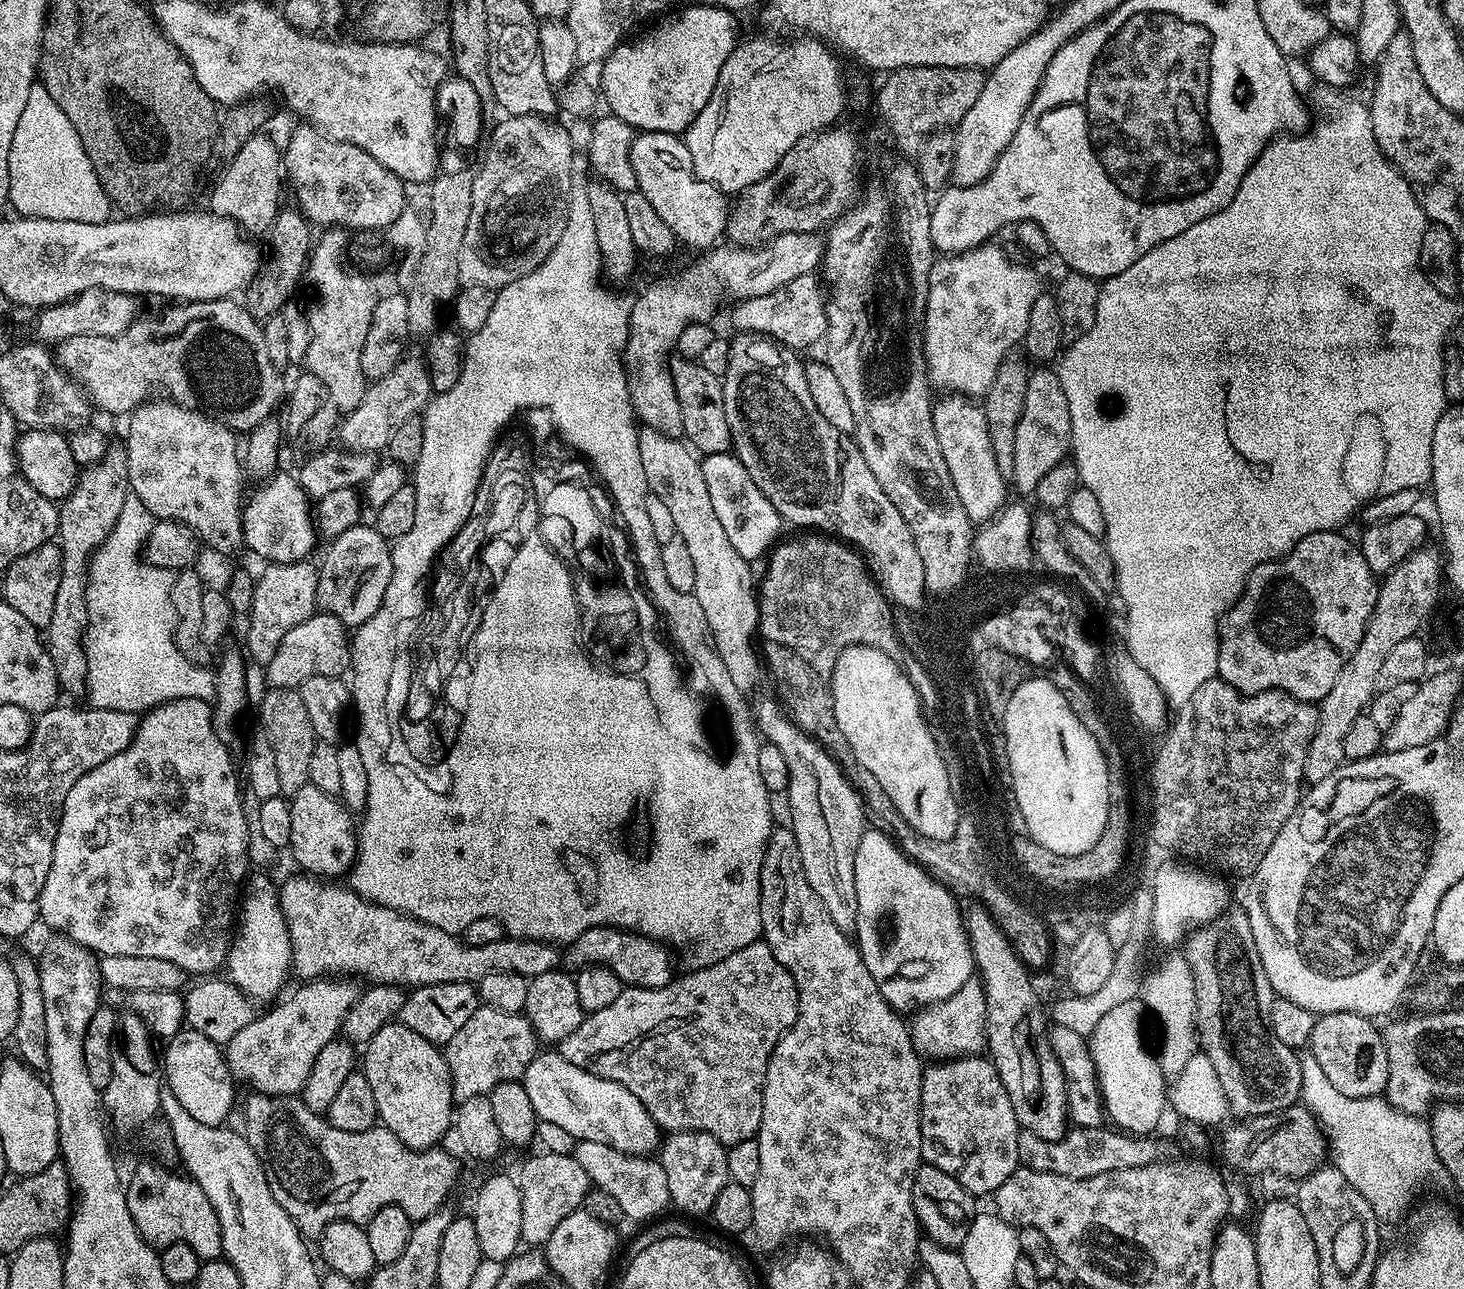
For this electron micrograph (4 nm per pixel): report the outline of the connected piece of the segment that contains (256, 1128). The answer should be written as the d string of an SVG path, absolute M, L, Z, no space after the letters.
M264 1092L252 1094L252 1097L244 1104L244 1128L242 1127L242 1132L243 1135L247 1136L254 1154L258 1154L258 1158L262 1162L266 1182L270 1186L270 1194L274 1194L278 1206L282 1206L282 1210L286 1210L286 1214L290 1214L292 1221L299 1226L301 1236L305 1238L319 1237L324 1227L330 1222L338 1222L339 1220L367 1222L374 1214L378 1214L378 1210L382 1210L382 1206L398 1206L402 1210L406 1210L406 1214L413 1222L421 1220L449 1203L448 1195L455 1190L456 1183L460 1180L459 1162L450 1153L443 1152L443 1147L426 1148L422 1152L416 1152L412 1148L406 1147L391 1130L383 1126L362 1130L361 1132L338 1130L321 1113L310 1110L310 1106L306 1106L299 1095L267 1096Z

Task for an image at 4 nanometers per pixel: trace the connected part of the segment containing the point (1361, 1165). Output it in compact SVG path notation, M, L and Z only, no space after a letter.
M1311 1050L1301 1051L1299 1058L1302 1104L1326 1130L1331 1163L1342 1170L1346 1182L1370 1202L1370 1210L1374 1210L1377 1220L1394 1219L1396 1212L1404 1212L1411 1206L1419 1184L1442 1176L1431 1123L1390 1106L1383 1096L1346 1098L1346 1094L1338 1094L1338 1090L1330 1086Z

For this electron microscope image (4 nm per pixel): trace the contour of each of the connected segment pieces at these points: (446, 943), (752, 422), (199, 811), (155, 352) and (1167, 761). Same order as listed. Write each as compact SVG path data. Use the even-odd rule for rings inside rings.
M304 874L292 876L278 888L280 913L286 922L292 947L291 971L301 977L301 981L321 978L359 978L369 985L397 984L399 988L411 990L441 984L442 982L466 982L479 985L486 974L510 974L511 976L534 977L538 974L557 971L562 960L562 952L557 945L547 940L522 940L505 938L490 942L487 946L470 946L459 935L438 930L436 926L424 924L403 912L395 912L381 904L363 900L351 887L327 888L327 883L317 882Z
M736 334L733 337L728 345L730 362L726 366L726 374L722 378L726 422L729 424L734 454L742 462L742 466L746 466L750 478L754 478L754 486L758 486L758 490L762 490L766 494L766 498L770 498L774 510L778 510L781 521L788 523L789 520L790 523L797 524L800 530L819 530L824 534L835 534L841 541L855 546L861 553L871 550L876 557L874 565L881 568L879 572L875 573L880 586L885 591L891 591L892 595L900 600L900 603L917 605L920 598L920 584L924 582L925 571L922 570L922 558L918 554L918 546L914 546L914 534L910 534L910 526L906 526L906 518L902 518L902 514L898 514L898 506L894 506L894 502L890 502L890 498L886 498L882 486L878 486L878 478L874 478L874 474L870 474L870 466L866 466L866 458L862 458L860 447L857 446L855 439L851 435L834 430L834 426L830 426L830 422L826 422L826 418L822 418L822 414L818 414L818 406L814 406L814 398L810 395L810 386L806 386L804 364L796 357L799 355L793 349L784 347L783 344L755 334Z
M198 698L168 700L164 704L156 705L155 708L149 708L139 717L136 737L132 739L125 752L114 754L114 758L102 762L102 766L94 766L90 774L82 774L82 778L74 782L70 794L66 794L66 802L60 815L60 825L54 842L54 858L50 862L50 874L46 874L46 886L42 886L40 895L40 920L48 923L56 934L63 934L75 944L81 944L89 952L100 956L134 954L134 958L162 958L165 962L174 962L174 966L178 966L185 974L192 975L193 972L196 978L207 977L215 973L212 972L215 968L225 967L230 947L230 929L234 924L234 909L238 904L238 893L249 875L250 820L249 817L248 820L244 817L244 808L240 805L242 784L238 779L238 768L232 765L232 756L228 753L229 745L216 730L212 710L213 705L209 701Z
M232 298L222 300L194 300L191 302L180 302L175 306L168 306L165 312L160 312L157 316L141 315L122 334L117 336L79 336L78 338L66 338L55 345L54 355L56 363L67 372L70 379L76 381L85 393L90 397L91 403L96 404L104 412L113 412L114 415L123 417L131 414L145 403L153 394L163 394L167 399L172 400L181 408L195 408L197 412L203 412L206 416L211 416L213 420L220 420L227 428L231 428L237 434L247 434L254 431L263 420L269 419L272 412L280 404L280 399L286 396L286 380L282 377L281 369L270 362L270 353L266 351L266 338L261 321L256 320L248 313L243 303Z
M1219 678L1202 682L1202 686L1198 686L1198 690L1194 690L1194 694L1190 694L1190 698L1186 698L1186 702L1179 705L1178 711L1175 713L1179 719L1175 732L1169 732L1167 736L1163 737L1165 747L1160 753L1160 759L1157 760L1156 787L1154 787L1156 789L1154 797L1156 821L1154 821L1152 828L1154 843L1166 844L1173 857L1183 858L1185 861L1196 866L1203 866L1213 873L1223 874L1228 878L1233 878L1232 876L1251 877L1258 862L1262 862L1263 856L1266 855L1266 850L1270 850L1270 842L1274 842L1274 838L1278 838L1278 830L1282 830L1282 826L1286 826L1288 819L1296 813L1297 808L1301 807L1302 789L1306 784L1304 779L1306 754L1310 742L1314 738L1317 711L1315 703L1299 700L1290 694L1279 692L1277 688L1245 696L1244 693L1234 690L1234 686L1230 686L1225 680Z

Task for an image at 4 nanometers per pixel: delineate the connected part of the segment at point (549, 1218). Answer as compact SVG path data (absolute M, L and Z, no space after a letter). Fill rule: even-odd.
M548 1152L537 1160L528 1160L518 1171L518 1183L522 1194L522 1234L521 1241L528 1246L543 1246L550 1238L554 1226L562 1222L571 1212L583 1205L590 1191L590 1181L586 1170L578 1166L575 1158L563 1160L556 1152Z

